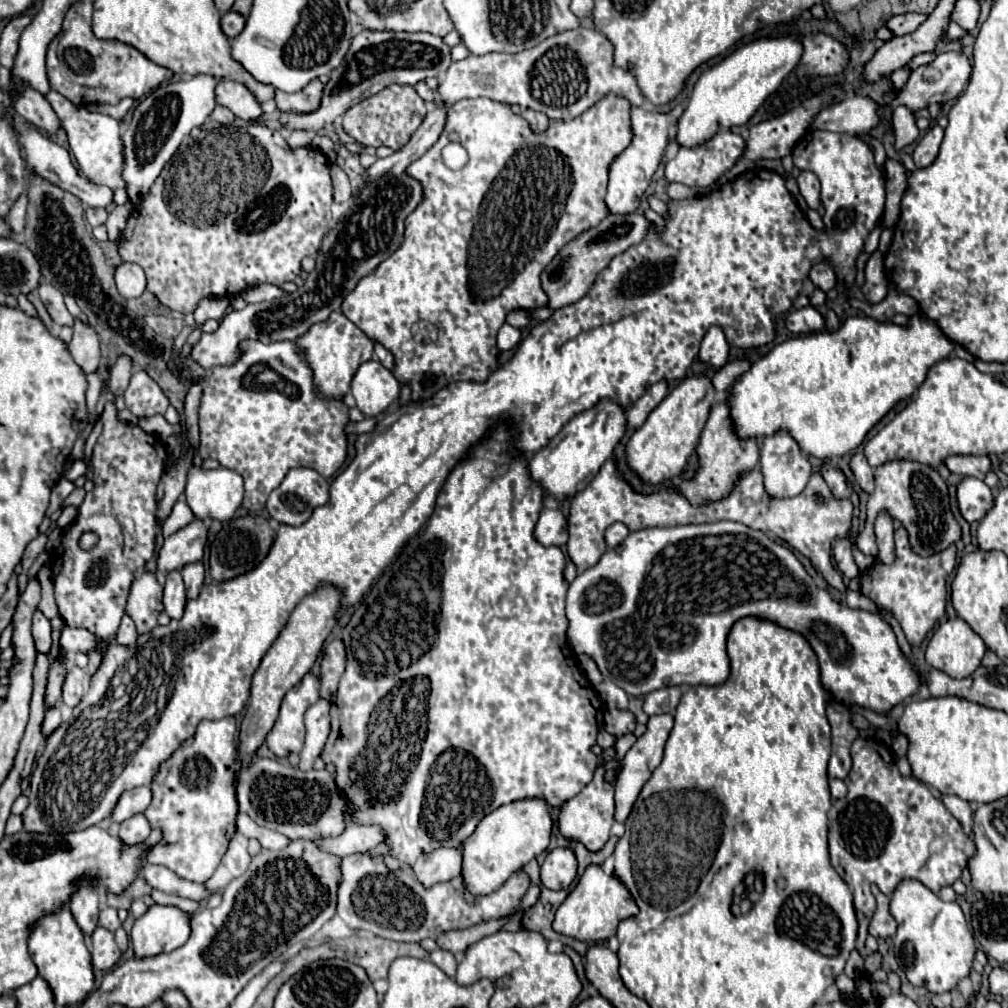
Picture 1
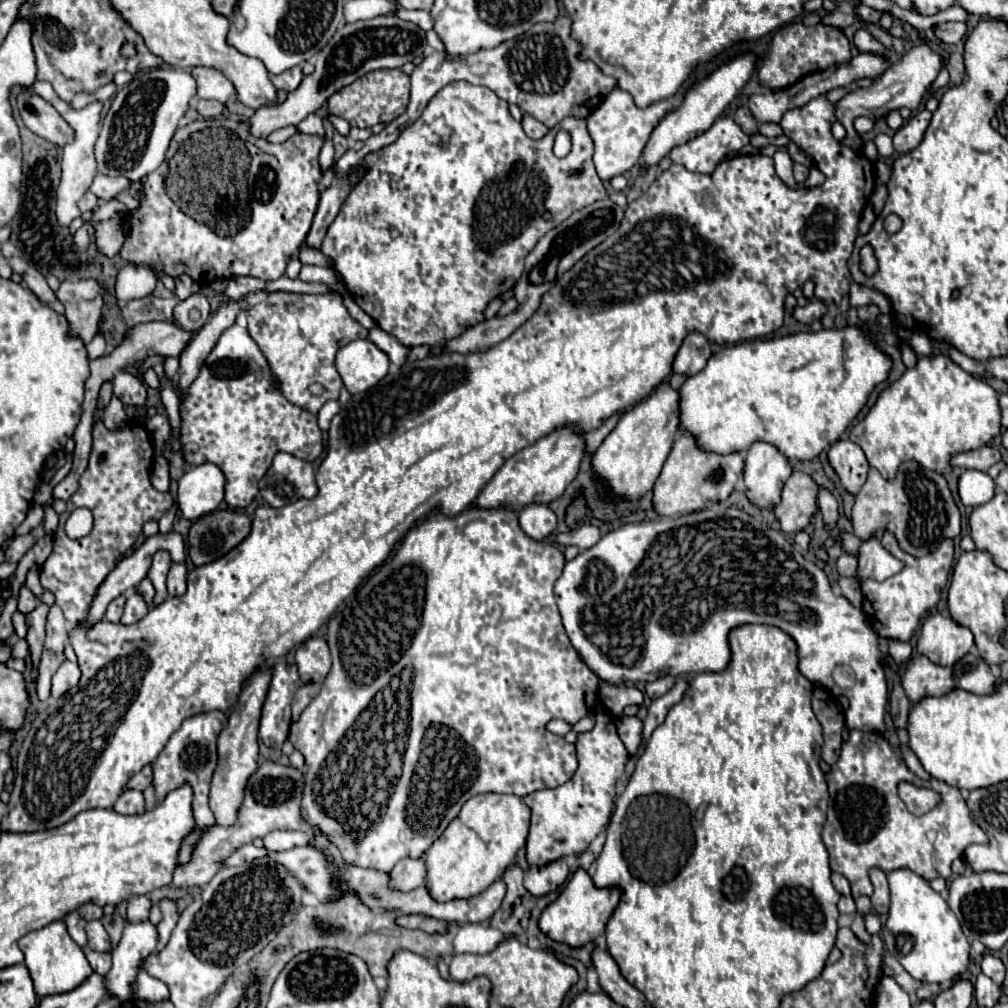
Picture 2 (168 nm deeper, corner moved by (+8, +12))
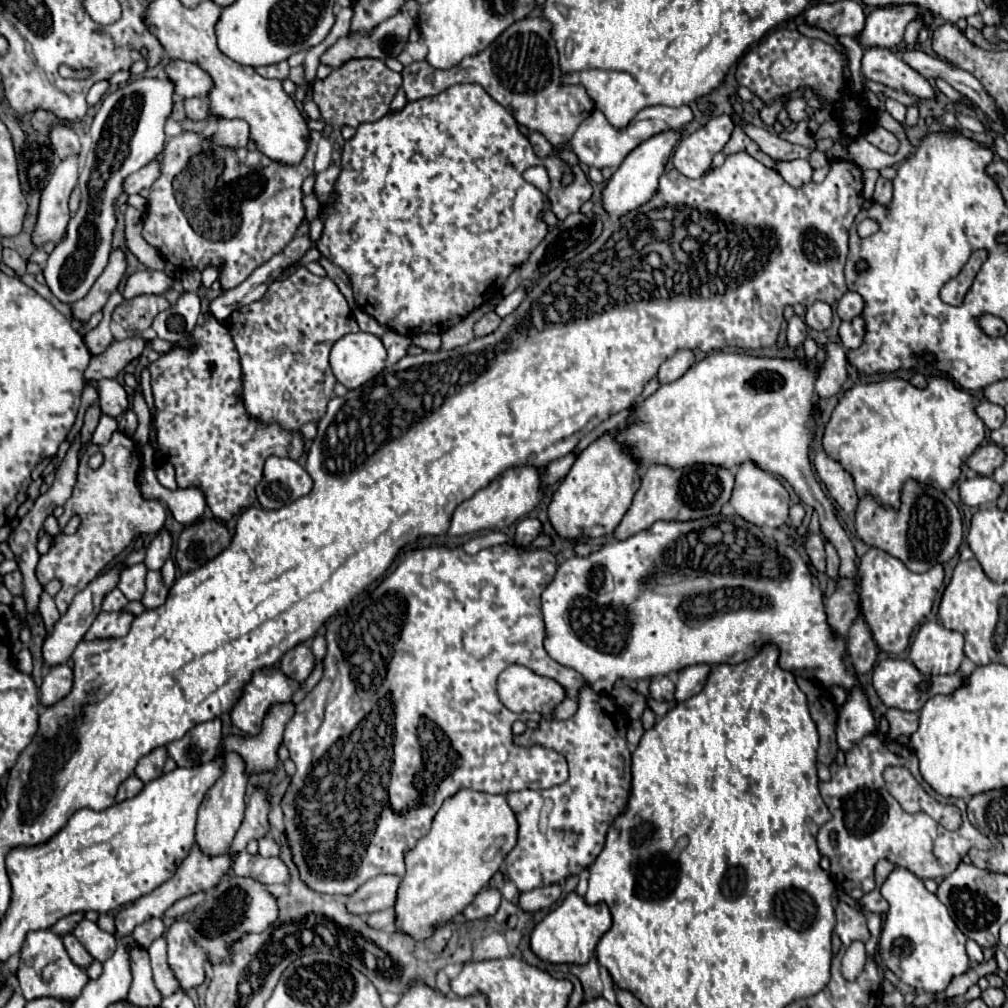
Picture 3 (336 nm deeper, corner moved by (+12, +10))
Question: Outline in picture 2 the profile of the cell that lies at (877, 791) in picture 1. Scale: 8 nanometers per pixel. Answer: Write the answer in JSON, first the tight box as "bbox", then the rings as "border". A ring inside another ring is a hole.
{"bbox":[823,729,989,899],"border":[[[857,729],[851,731],[849,739],[841,747],[837,763],[825,775],[825,781],[829,785],[831,799],[823,841],[831,857],[831,869],[847,877],[855,899],[859,895],[872,895],[873,886],[869,878],[871,867],[879,867],[883,871],[907,867],[931,881],[937,875],[949,877],[951,863],[963,855],[967,845],[989,841],[981,827],[971,819],[959,789],[937,779],[919,779],[907,769],[905,761],[879,733],[865,733]],[[899,781],[913,781],[915,785],[939,791],[943,797],[941,805],[923,817],[911,815],[905,803],[897,797]]]}

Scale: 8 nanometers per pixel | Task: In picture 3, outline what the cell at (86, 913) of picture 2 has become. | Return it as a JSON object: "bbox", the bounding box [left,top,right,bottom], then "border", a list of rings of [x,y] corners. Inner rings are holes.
{"bbox":[51,911,83,935],"border":[[[77,911],[77,913],[71,913],[71,915],[67,915],[67,917],[63,917],[63,919],[59,919],[51,929],[57,933],[57,935],[65,935],[65,933],[71,933],[73,929],[75,929],[75,925],[83,919],[83,911]]]}

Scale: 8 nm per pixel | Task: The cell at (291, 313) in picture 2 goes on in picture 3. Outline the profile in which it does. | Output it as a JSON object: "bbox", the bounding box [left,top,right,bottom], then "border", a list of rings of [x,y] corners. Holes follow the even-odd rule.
{"bbox":[225,263,359,429],"border":[[[301,263],[291,277],[275,281],[263,299],[237,309],[225,323],[241,357],[243,367],[243,405],[251,417],[265,423],[279,423],[285,429],[299,429],[307,421],[319,421],[327,413],[327,403],[335,397],[335,375],[329,367],[329,351],[347,333],[357,333],[359,325],[351,309],[329,277],[309,273]]]}

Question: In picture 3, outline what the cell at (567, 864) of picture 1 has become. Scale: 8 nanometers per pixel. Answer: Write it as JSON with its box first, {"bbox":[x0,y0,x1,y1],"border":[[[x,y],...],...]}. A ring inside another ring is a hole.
{"bbox":[519,883,561,911],"border":[[[557,883],[547,885],[547,887],[537,887],[537,889],[531,889],[531,891],[519,895],[519,907],[523,911],[547,909],[559,899],[559,895],[561,895],[561,887]]]}

